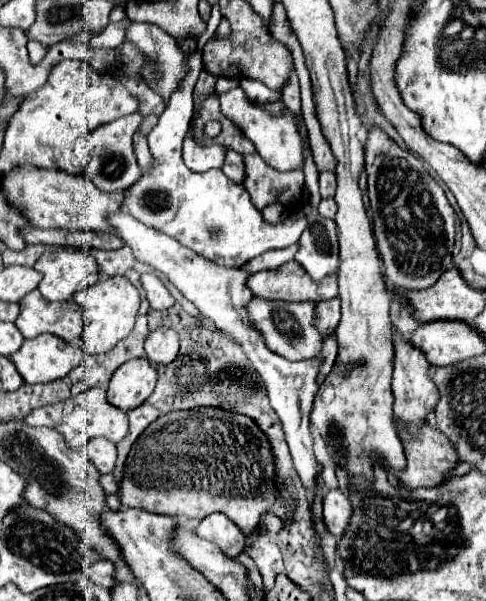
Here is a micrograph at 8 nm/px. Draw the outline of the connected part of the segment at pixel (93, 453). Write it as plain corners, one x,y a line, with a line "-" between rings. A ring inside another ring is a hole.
92,438
86,446
88,458
96,464
100,474
108,474
114,470
116,464
116,446
104,438

